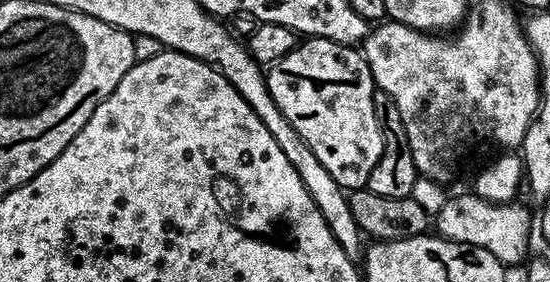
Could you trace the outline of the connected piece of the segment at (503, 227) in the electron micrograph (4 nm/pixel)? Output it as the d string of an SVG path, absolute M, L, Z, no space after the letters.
M474 193L452 194L441 206L441 211L433 216L433 227L444 239L489 249L489 253L504 265L521 262L531 247L531 211L519 201L490 203Z

